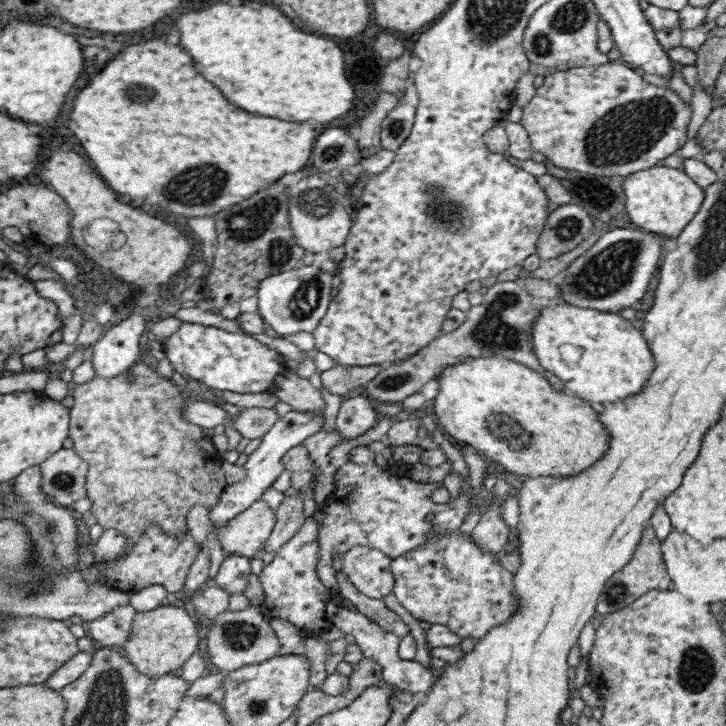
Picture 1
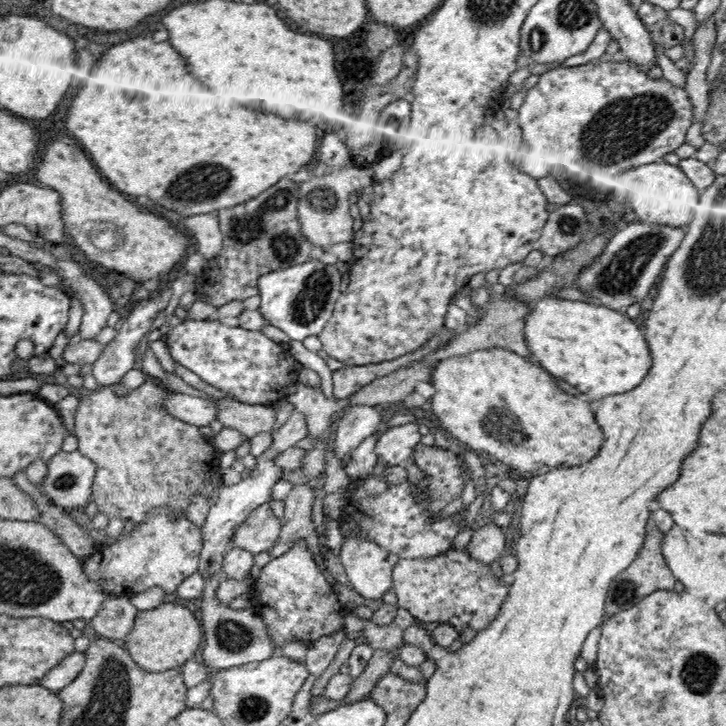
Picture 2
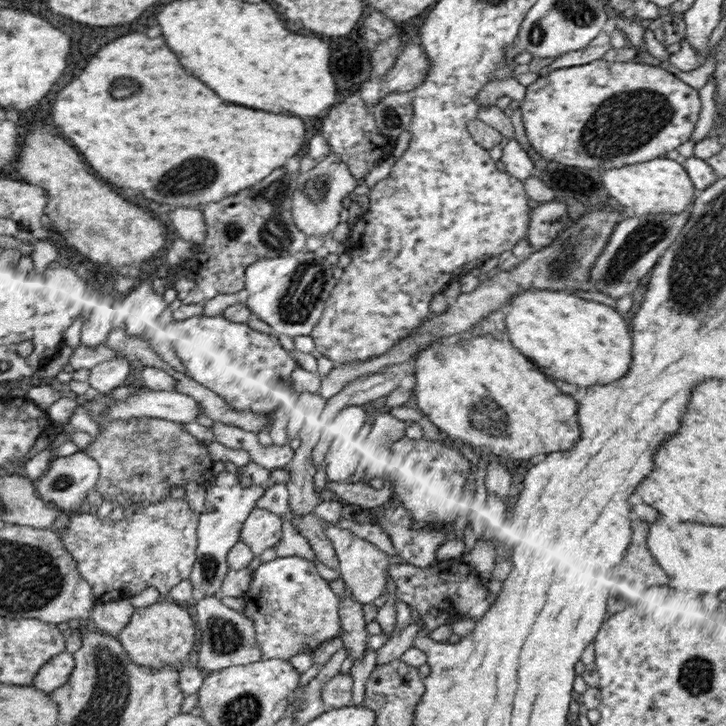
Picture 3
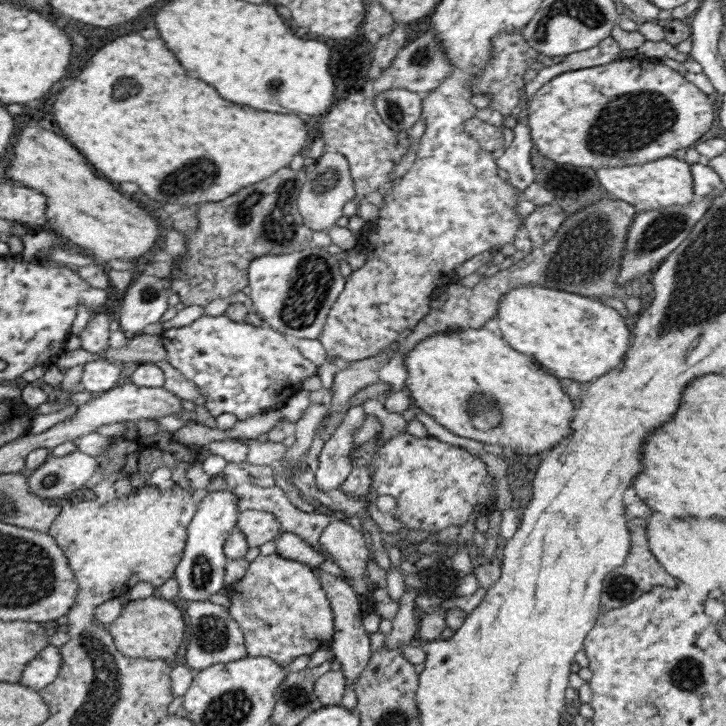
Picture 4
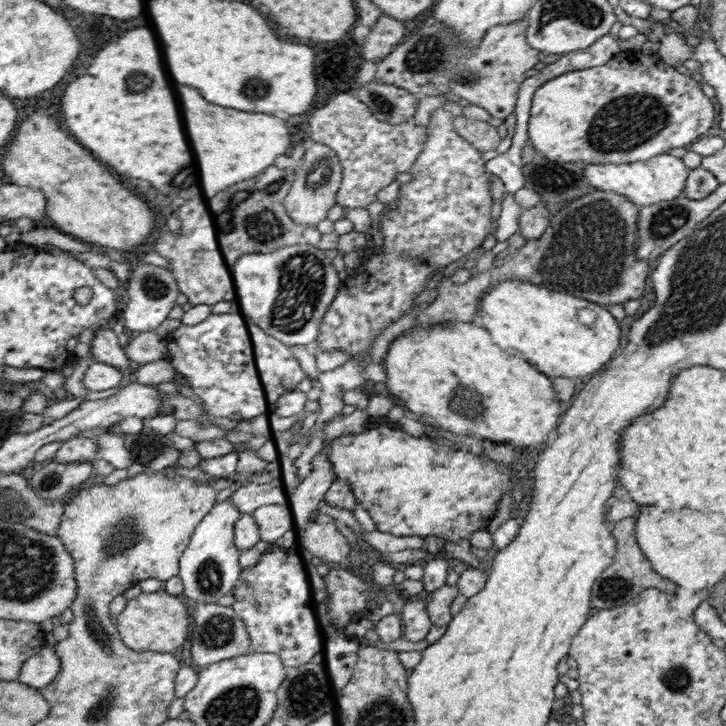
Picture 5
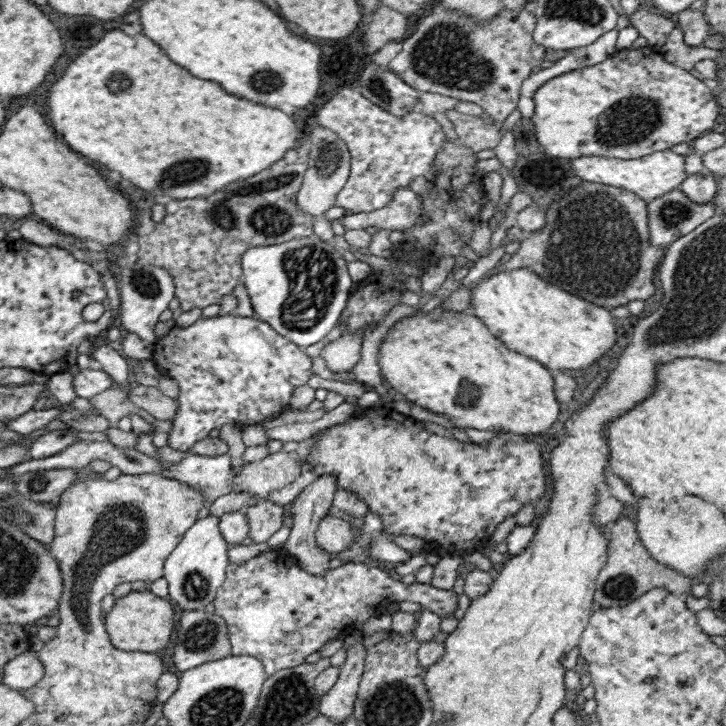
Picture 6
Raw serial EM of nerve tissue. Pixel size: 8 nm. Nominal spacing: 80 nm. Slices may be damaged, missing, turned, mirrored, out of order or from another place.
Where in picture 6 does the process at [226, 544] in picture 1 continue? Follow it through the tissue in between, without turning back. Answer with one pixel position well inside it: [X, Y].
[263, 519]

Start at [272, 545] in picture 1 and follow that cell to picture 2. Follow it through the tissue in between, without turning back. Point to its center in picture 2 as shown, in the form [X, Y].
[297, 523]

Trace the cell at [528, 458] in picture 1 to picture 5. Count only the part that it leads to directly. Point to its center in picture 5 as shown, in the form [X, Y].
[451, 374]

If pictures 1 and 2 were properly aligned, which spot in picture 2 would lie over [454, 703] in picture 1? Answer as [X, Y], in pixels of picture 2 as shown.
[458, 704]

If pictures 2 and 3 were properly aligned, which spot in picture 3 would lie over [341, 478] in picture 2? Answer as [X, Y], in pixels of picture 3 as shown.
[342, 479]

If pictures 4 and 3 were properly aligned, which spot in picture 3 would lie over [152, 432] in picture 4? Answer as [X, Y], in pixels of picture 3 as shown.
[157, 434]

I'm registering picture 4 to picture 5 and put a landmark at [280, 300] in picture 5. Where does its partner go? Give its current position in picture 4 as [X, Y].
[290, 297]

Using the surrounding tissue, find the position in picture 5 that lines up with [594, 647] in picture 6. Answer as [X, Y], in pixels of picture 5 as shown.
[585, 649]

